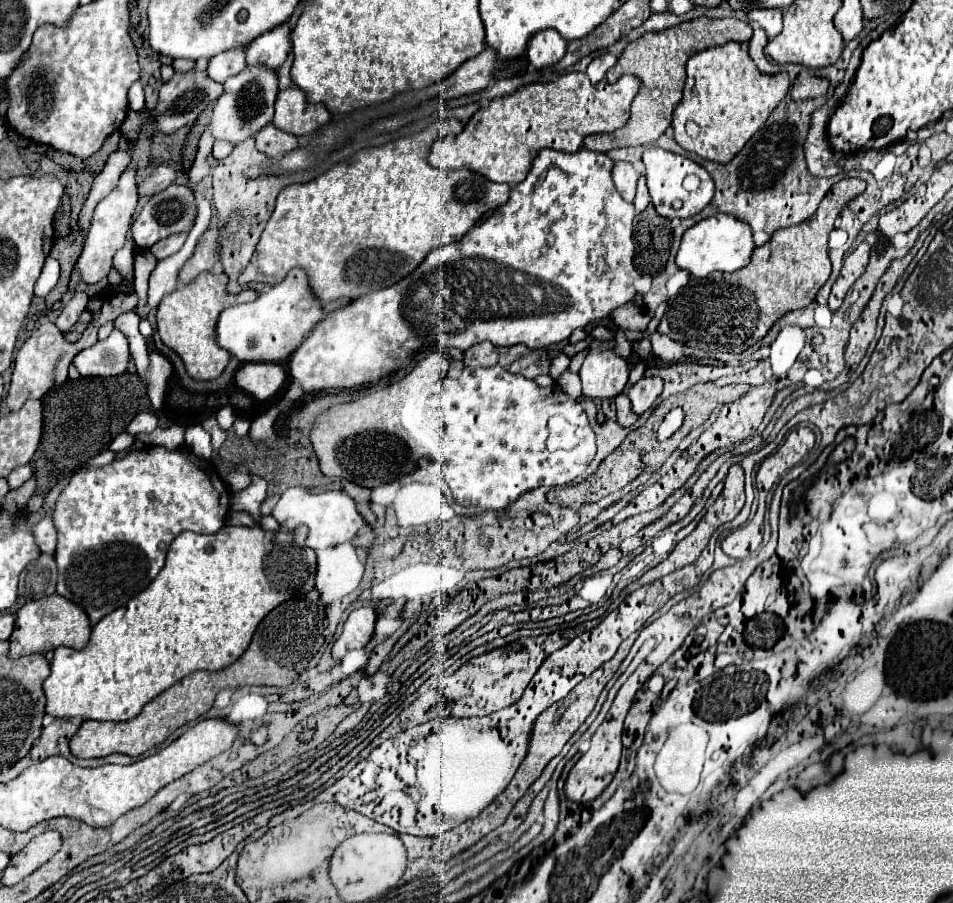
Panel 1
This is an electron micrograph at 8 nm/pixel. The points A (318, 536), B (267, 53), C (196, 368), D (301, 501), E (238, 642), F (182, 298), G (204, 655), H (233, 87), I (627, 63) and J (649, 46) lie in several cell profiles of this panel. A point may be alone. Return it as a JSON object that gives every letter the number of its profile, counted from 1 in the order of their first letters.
{"A":1,"B":2,"C":3,"D":1,"E":4,"F":3,"G":4,"H":5,"I":6,"J":6}

